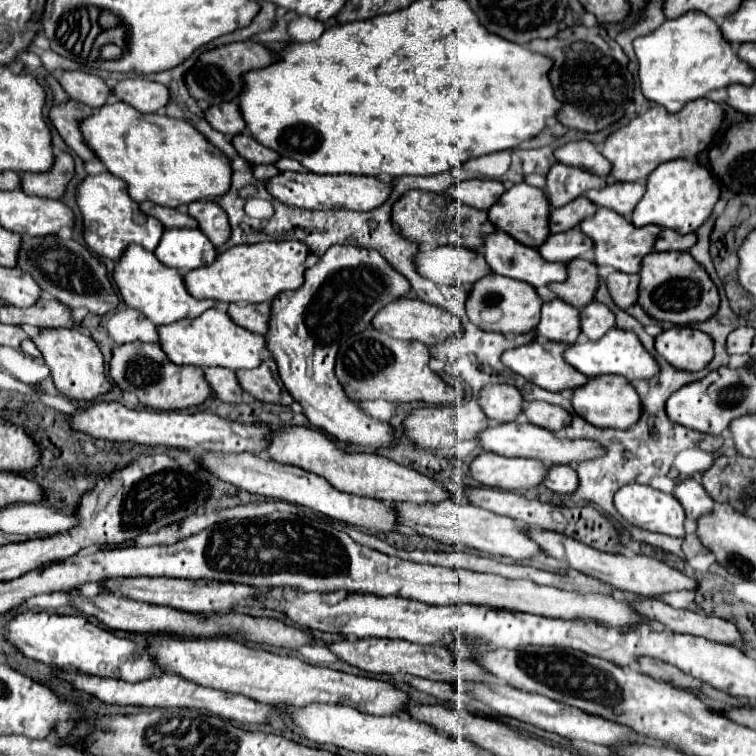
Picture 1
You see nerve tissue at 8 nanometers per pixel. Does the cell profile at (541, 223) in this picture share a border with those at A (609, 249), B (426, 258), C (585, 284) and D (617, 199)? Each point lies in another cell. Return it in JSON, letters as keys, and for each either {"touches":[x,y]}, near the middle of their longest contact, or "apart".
{"A":"apart","B":"apart","C":"apart","D":"apart"}

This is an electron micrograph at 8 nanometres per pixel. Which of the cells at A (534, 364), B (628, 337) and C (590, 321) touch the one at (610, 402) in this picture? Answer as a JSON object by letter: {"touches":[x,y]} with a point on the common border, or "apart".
{"A":{"touches":[581,385]},"B":{"touches":[612,374]},"C":"apart"}

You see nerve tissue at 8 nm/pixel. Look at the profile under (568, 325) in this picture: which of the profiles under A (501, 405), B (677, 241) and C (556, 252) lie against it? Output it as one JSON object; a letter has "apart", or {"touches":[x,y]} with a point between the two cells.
{"A":"apart","B":"apart","C":"apart"}

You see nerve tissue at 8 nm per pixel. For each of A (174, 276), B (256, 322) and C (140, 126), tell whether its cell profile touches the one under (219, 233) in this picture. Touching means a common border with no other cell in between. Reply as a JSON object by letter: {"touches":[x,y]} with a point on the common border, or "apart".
{"A":"apart","B":"apart","C":{"touches":[199,200]}}

